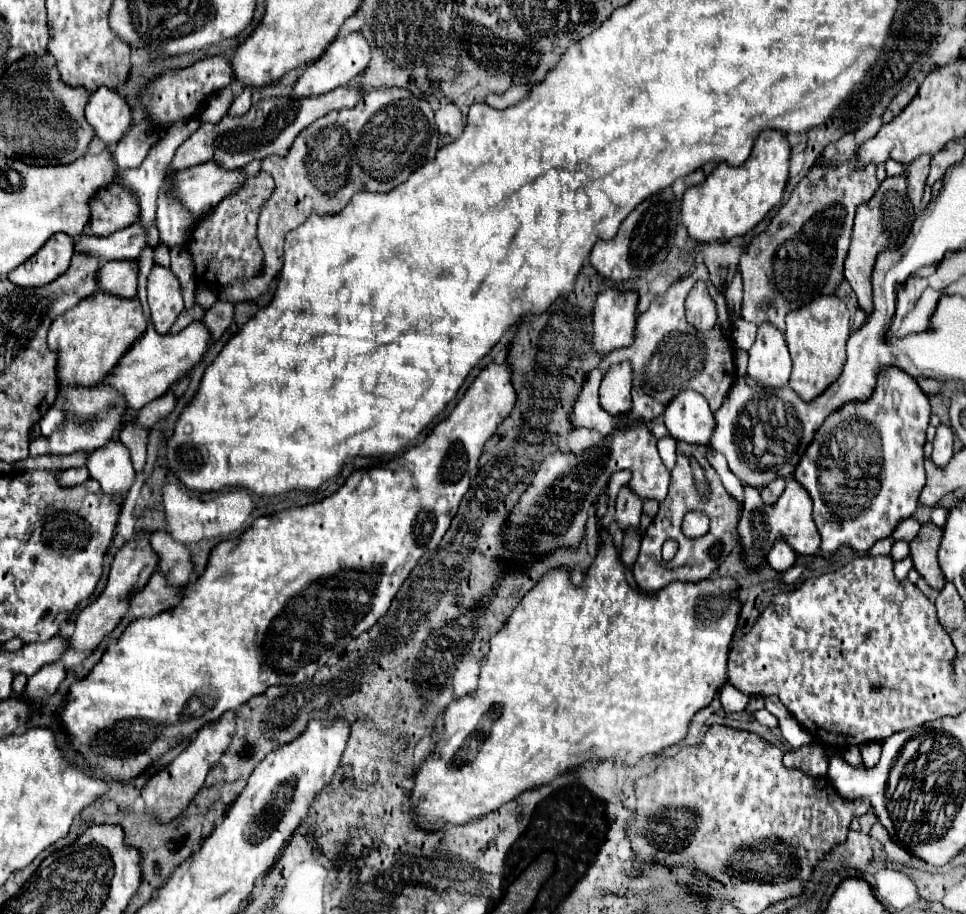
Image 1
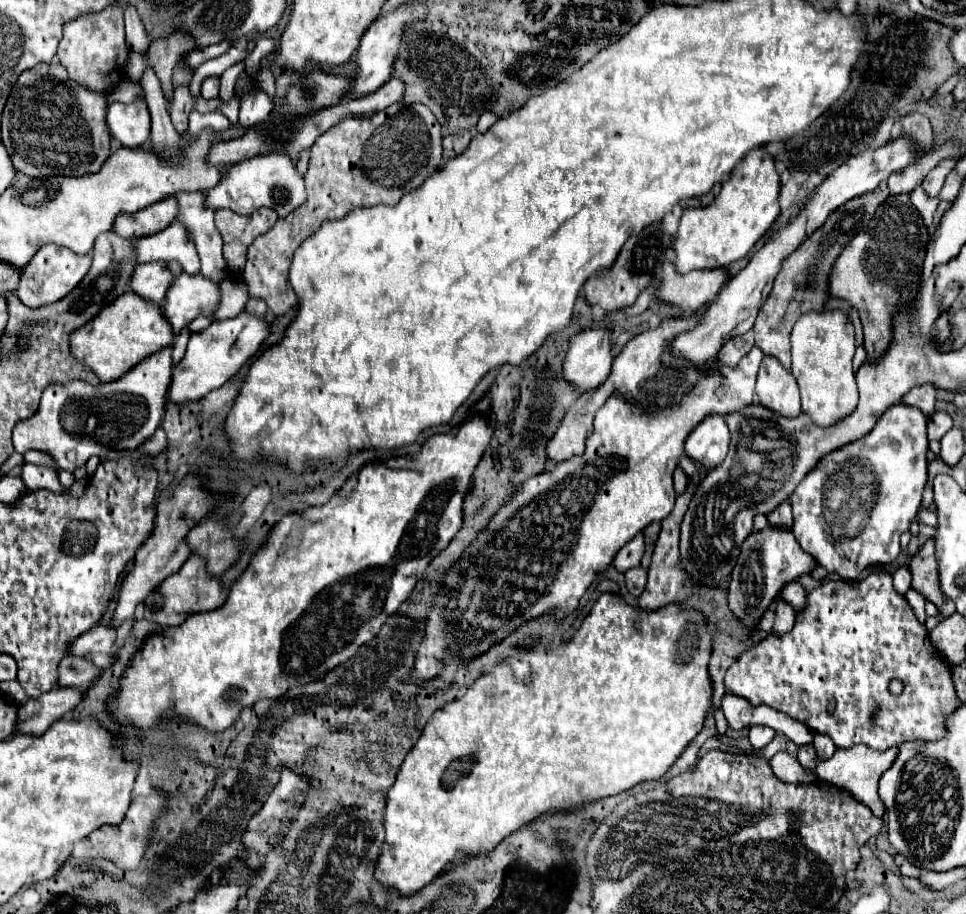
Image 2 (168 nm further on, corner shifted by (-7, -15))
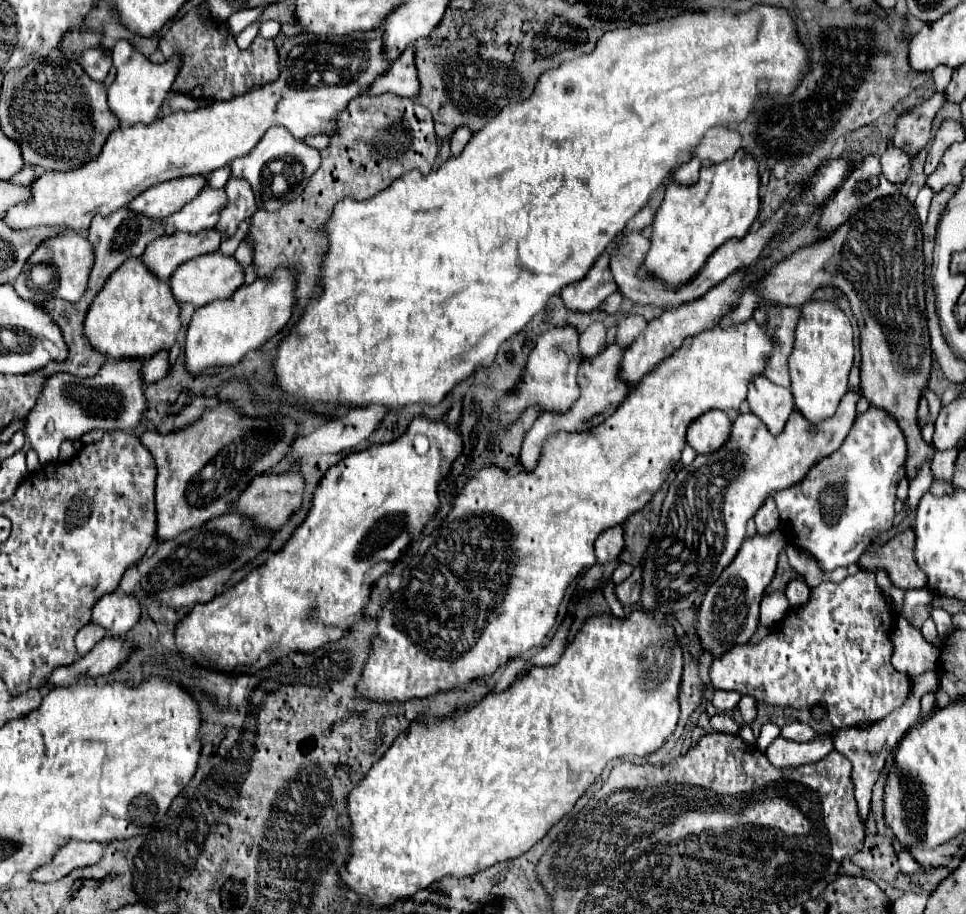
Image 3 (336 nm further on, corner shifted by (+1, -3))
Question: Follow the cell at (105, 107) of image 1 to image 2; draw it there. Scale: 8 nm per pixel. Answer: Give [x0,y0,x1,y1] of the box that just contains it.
[107,99,151,147]

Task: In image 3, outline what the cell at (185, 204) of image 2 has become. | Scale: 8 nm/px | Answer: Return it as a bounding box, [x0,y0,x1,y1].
[207,167,229,189]

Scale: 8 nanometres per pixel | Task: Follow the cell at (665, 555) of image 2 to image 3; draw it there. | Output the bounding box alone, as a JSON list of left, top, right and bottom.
[615,567,643,605]

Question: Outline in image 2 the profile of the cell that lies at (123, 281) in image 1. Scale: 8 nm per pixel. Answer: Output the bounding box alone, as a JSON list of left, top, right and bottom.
[131,263,175,303]

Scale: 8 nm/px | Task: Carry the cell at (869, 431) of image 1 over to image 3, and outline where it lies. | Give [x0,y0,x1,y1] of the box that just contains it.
[773,407,907,571]

